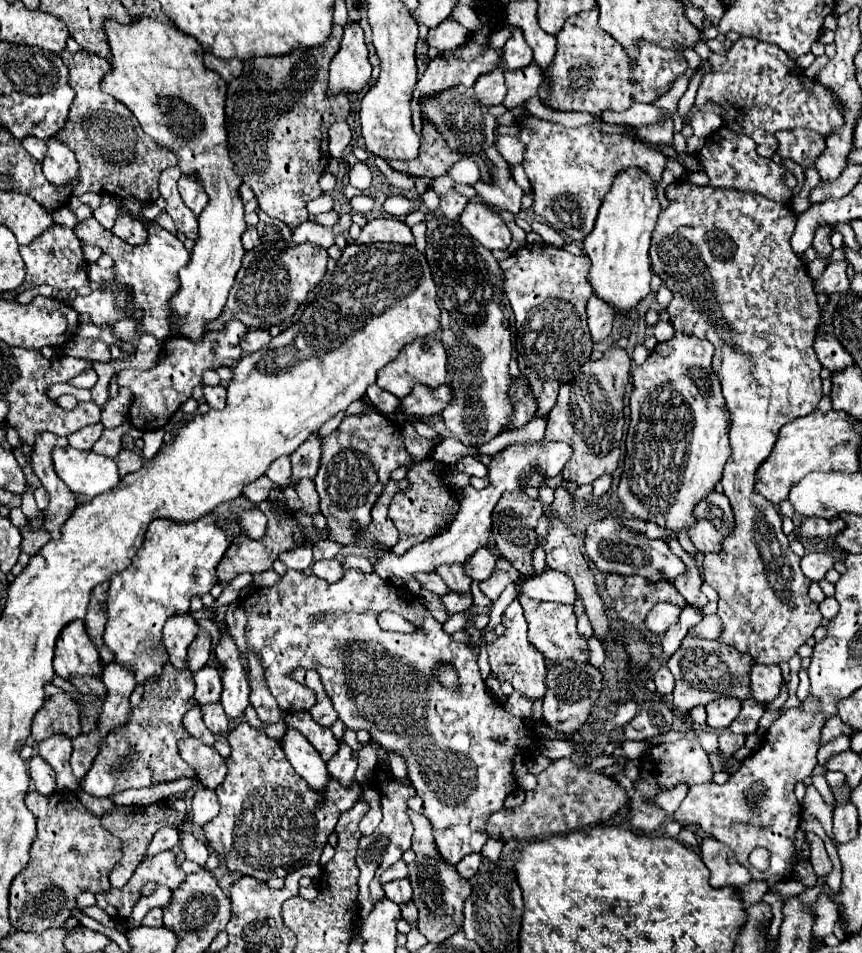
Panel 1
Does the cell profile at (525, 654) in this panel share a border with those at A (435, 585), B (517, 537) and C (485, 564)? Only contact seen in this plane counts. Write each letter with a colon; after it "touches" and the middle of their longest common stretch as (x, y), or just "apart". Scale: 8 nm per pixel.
A: apart
B: apart
C: apart

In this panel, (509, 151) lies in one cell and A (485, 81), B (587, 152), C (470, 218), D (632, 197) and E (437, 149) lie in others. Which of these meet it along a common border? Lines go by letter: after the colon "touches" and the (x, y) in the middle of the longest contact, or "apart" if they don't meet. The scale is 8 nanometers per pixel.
A: apart
B: touches (524, 148)
C: apart
D: apart
E: apart

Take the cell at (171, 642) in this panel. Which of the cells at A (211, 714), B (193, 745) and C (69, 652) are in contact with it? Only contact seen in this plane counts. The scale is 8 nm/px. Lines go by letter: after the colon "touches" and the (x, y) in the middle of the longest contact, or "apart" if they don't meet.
A: apart
B: apart
C: apart

